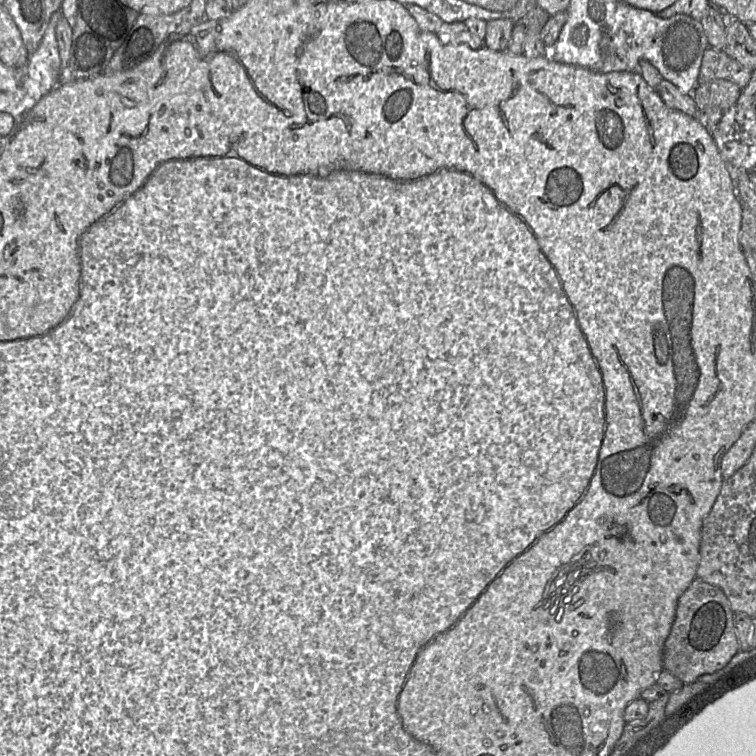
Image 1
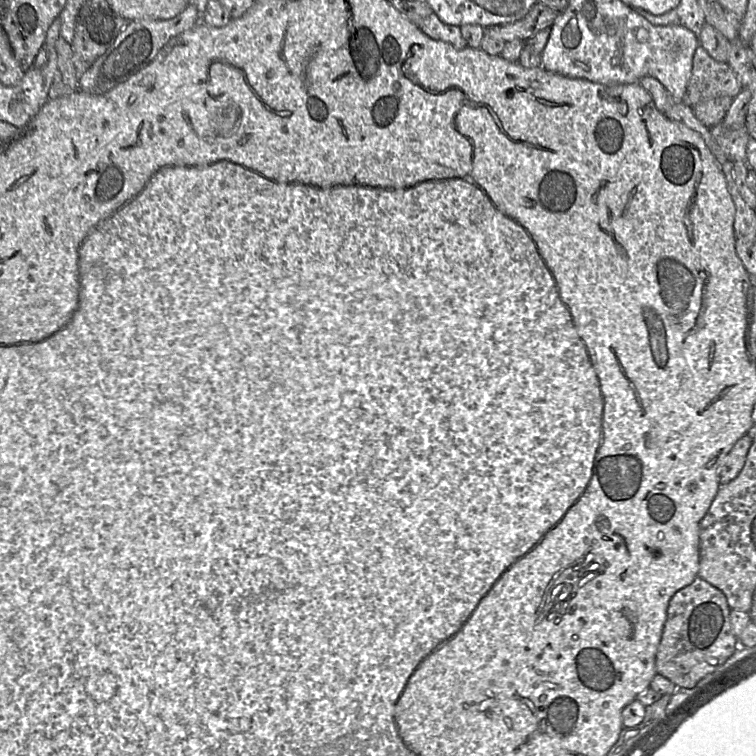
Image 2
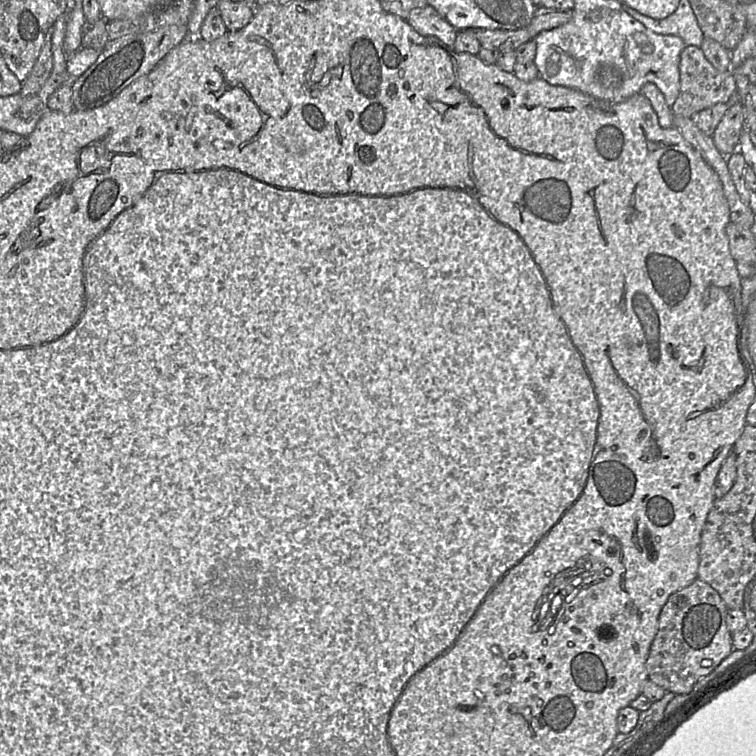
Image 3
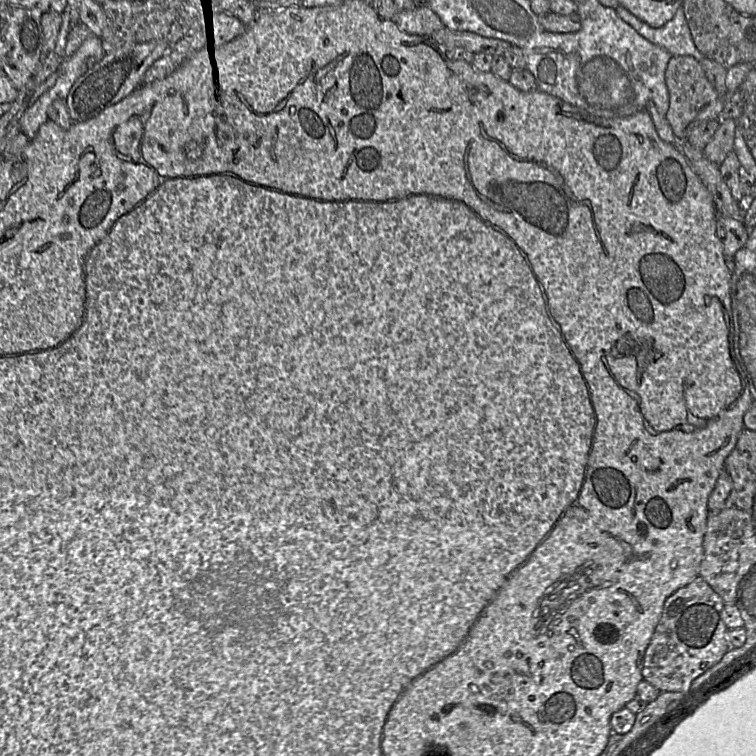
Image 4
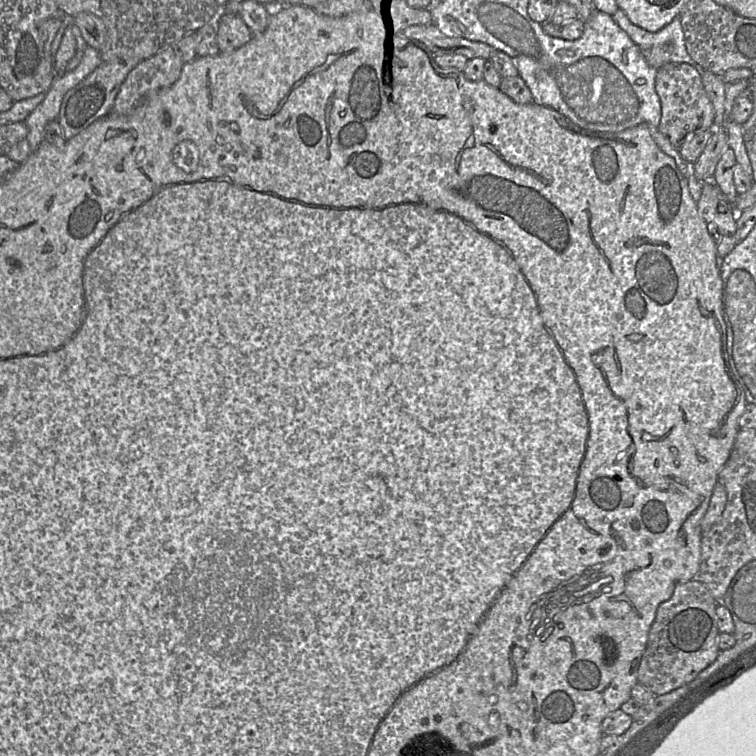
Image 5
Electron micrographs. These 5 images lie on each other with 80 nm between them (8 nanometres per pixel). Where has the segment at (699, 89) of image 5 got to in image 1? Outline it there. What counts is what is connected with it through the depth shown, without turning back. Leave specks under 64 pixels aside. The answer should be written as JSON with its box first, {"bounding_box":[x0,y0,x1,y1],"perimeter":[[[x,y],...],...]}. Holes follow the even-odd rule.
{"bounding_box":[698,47,752,90],"perimeter":[[[709,47],[703,54],[698,85],[715,79],[725,79],[742,90],[749,83],[752,72],[722,50]]]}

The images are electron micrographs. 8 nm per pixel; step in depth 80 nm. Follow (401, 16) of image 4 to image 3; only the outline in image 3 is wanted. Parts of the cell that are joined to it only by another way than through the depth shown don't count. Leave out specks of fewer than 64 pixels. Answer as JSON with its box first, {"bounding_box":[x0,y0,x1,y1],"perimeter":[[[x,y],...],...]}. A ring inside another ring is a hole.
{"bounding_box":[406,5,458,48],"perimeter":[[[430,5],[413,9],[406,21],[420,35],[436,37],[450,48],[453,47],[458,31]]]}

